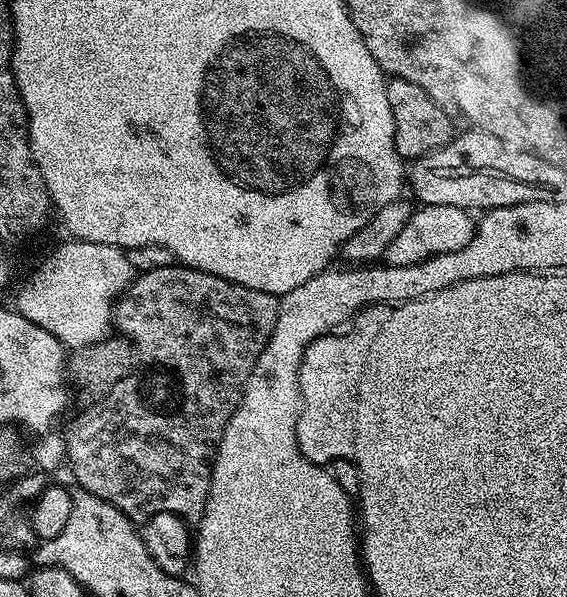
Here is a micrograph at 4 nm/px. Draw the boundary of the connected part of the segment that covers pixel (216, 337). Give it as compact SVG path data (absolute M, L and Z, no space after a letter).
M172 264L161 265L158 269L149 269L146 273L138 272L125 292L117 298L117 303L113 306L112 328L128 340L135 350L137 366L124 379L115 383L104 396L94 400L97 402L90 409L83 410L70 423L69 430L64 430L63 433L67 469L73 472L73 477L77 480L76 484L80 488L86 489L91 495L95 495L99 499L111 503L119 511L123 511L123 515L127 515L129 520L134 523L144 523L157 513L174 513L186 523L200 522L207 507L209 488L213 478L213 461L217 458L217 448L223 439L223 431L227 427L231 415L237 410L237 404L241 402L247 379L251 375L263 347L267 347L267 339L271 339L271 331L275 331L275 323L279 315L279 301L274 294L255 291L251 287L243 287L239 283L219 279L210 273L190 269L187 265Z

